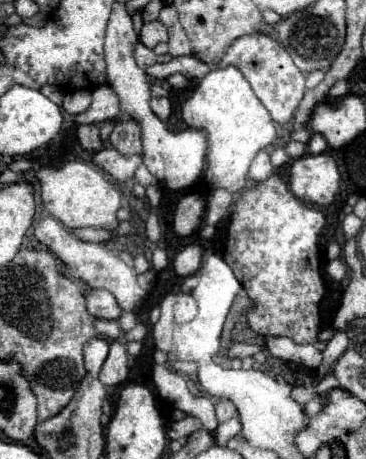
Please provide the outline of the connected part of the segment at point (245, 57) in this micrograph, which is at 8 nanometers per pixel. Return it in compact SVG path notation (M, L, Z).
M249 34L233 42L233 46L229 46L225 58L217 66L237 66L249 80L257 98L269 110L271 118L281 126L289 124L305 94L305 74L301 74L301 70L293 64L289 52L279 42L265 34Z

